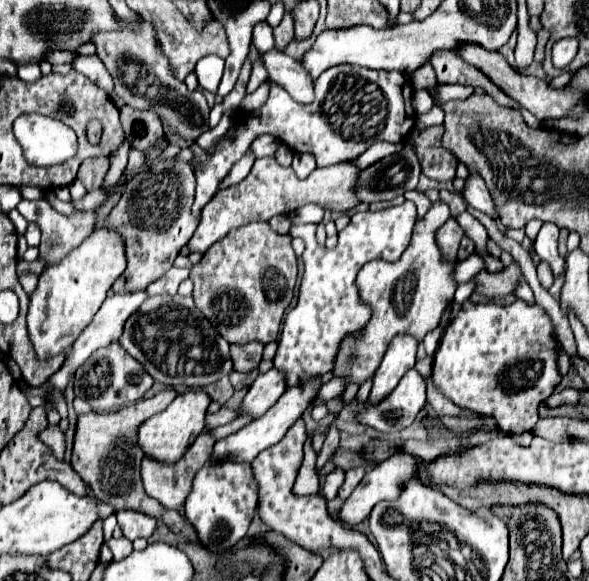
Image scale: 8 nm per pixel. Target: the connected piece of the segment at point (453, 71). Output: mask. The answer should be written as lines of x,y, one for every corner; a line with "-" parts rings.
434,52
434,56
430,56
430,64
436,70
440,84
466,84
472,88
480,86
498,104
518,108
512,98
508,98
500,88
496,88
478,68
464,62
456,52

